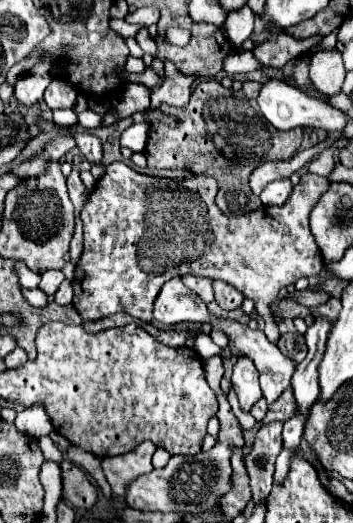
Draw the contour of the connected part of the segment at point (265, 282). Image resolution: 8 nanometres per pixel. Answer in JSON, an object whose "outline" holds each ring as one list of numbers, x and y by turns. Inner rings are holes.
{"outline":[[114,162,106,168,106,174,102,178,98,178,92,194,88,196,84,208,82,208,82,222,84,222,84,252,76,264,76,274,74,274,74,302,72,306,76,308,76,312,80,314,82,322,94,322,94,320,102,320,110,314,116,314,116,312,126,312,134,318,140,318,142,322,152,322,152,306,154,306,154,300,158,294,154,294,154,290,160,290,164,282,172,280,174,276,184,276,184,274,196,274,196,276,206,276,206,278,220,278,224,282,230,282,232,286,236,286,246,298,254,300,256,302,256,312,258,316,264,318,266,322,266,336,270,338,270,342,278,342,278,324,274,322,274,316,272,316,272,304,276,302,278,298,278,292,290,284,294,284,298,278,306,276,318,276,320,270,324,268,324,262,322,262,322,256,320,256,320,250,310,234,310,228,308,228,308,216,312,212,312,208,316,206,316,202,320,200,320,196,328,190,330,186,330,180,328,178,322,178,322,176,316,176,316,174,304,174,300,178,300,184,294,186,292,190,292,196,286,200,286,204,282,206,270,206,270,208,260,208,256,212,250,212,246,216,238,216,238,218,228,218,220,212,220,208,216,206,214,198,216,198,216,182,214,178,208,178,208,176,194,176,190,180,162,180,162,178,150,178,150,176,144,176,144,174,138,174,136,170,132,170,130,166,126,166,124,162]]}

